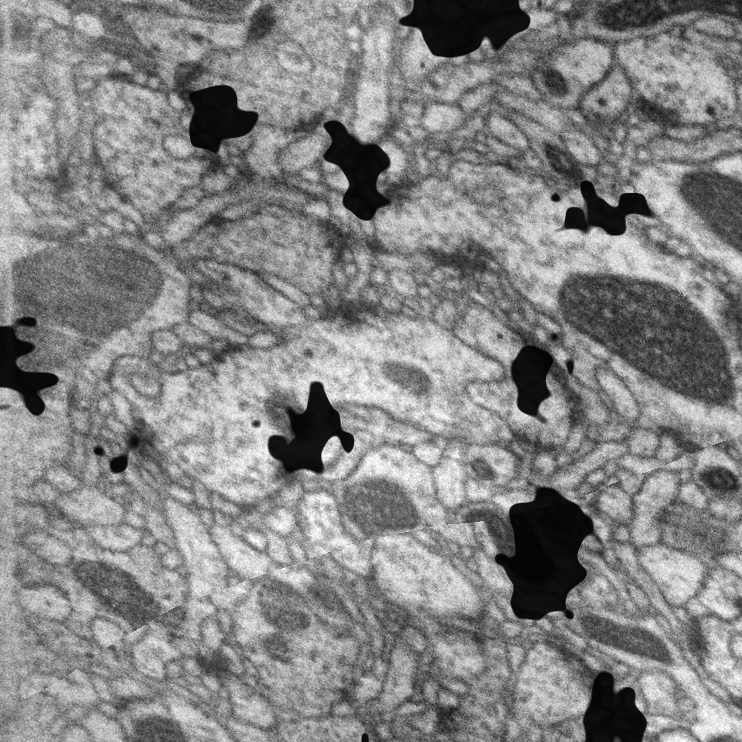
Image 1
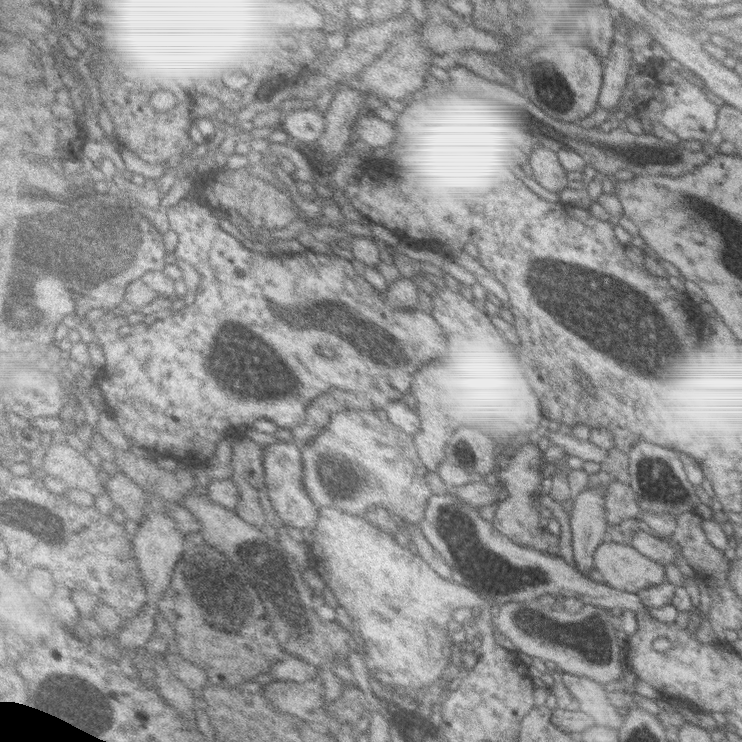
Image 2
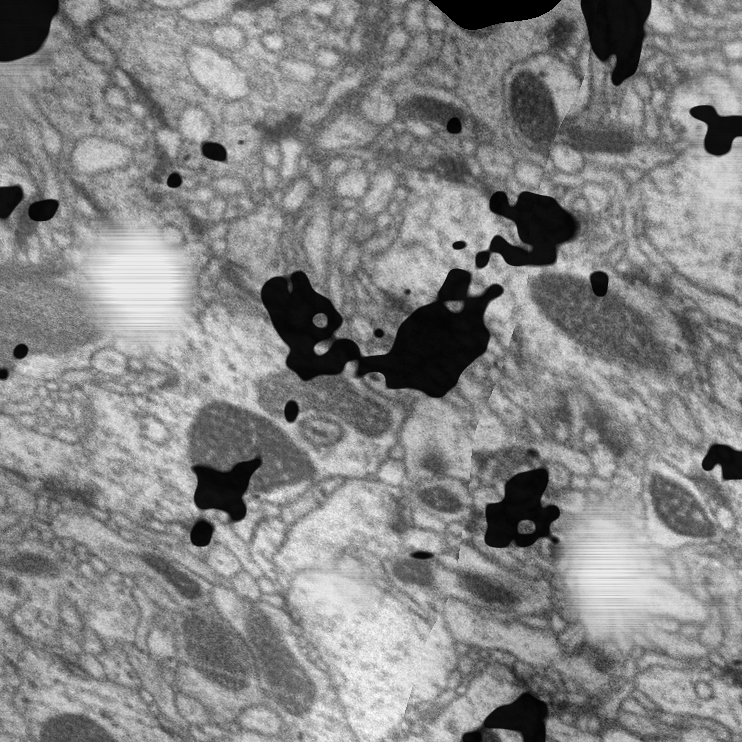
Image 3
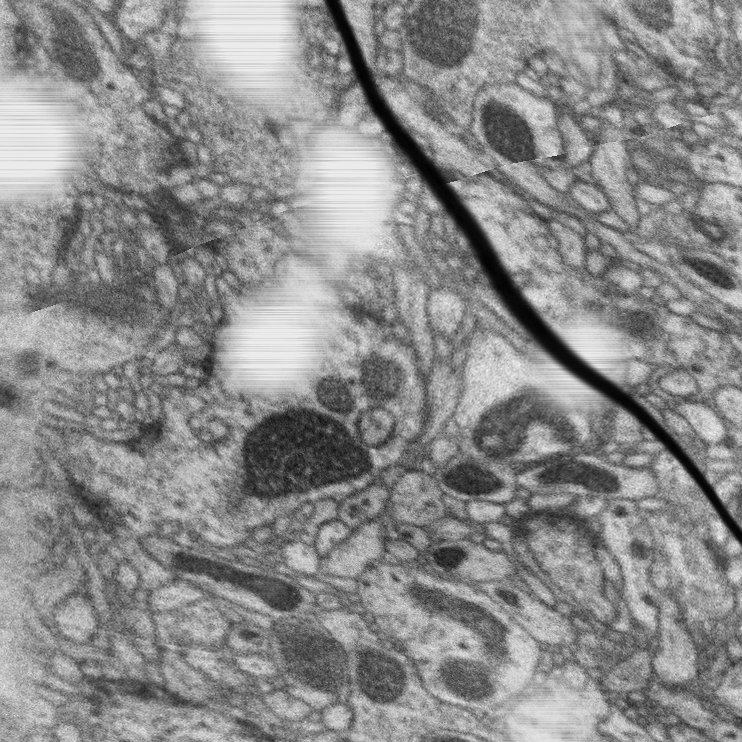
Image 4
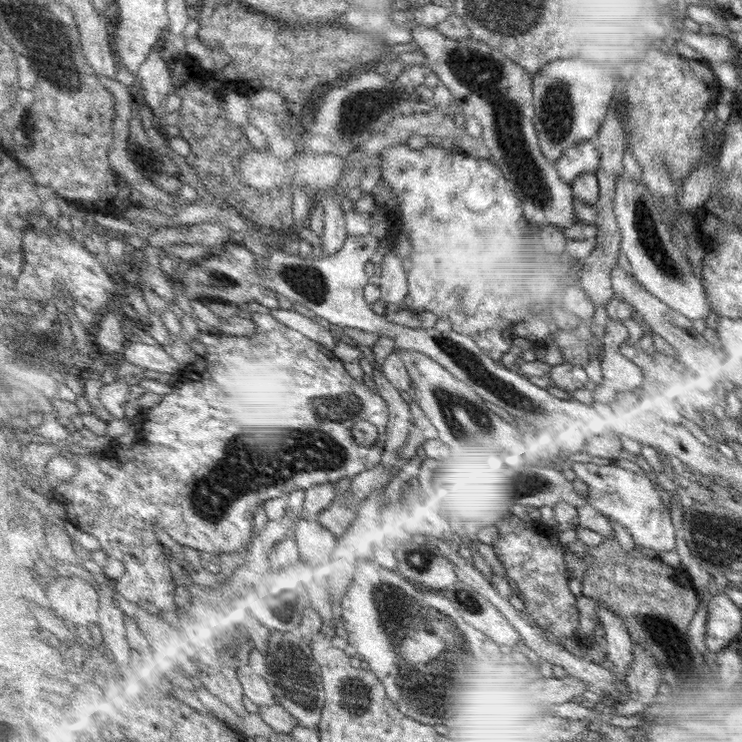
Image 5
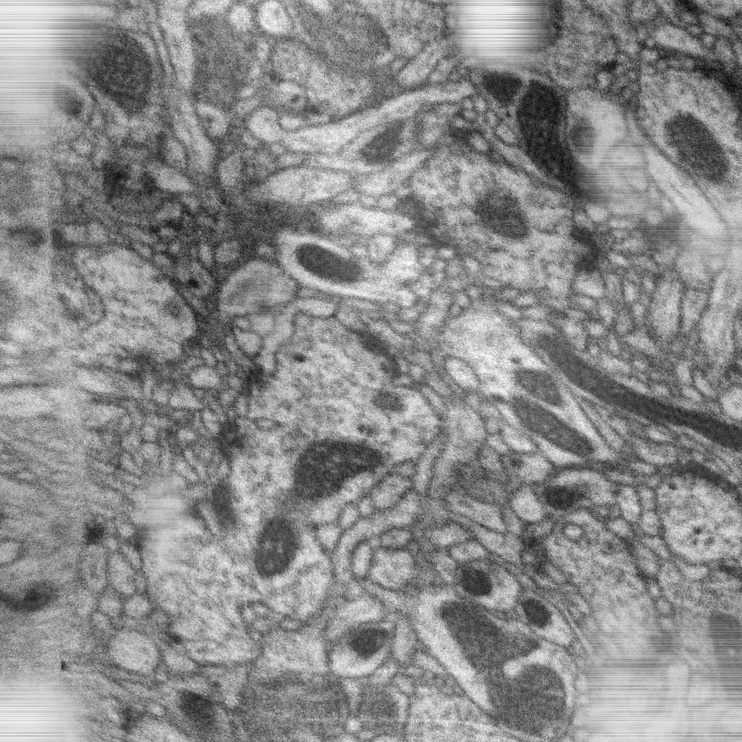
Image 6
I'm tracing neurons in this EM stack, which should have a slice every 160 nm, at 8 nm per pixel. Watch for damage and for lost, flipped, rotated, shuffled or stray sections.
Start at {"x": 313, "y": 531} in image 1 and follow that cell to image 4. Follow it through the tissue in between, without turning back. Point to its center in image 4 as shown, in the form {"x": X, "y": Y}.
{"x": 336, "y": 533}

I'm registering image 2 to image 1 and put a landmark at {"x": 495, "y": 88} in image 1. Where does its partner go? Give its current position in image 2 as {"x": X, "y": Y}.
{"x": 503, "y": 92}

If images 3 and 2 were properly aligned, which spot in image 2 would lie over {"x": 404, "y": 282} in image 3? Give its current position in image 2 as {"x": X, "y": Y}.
{"x": 413, "y": 221}

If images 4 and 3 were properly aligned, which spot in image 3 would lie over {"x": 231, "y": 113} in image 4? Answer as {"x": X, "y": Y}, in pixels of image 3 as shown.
{"x": 205, "y": 103}

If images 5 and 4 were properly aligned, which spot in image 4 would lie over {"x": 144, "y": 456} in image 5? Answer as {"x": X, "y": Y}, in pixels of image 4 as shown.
{"x": 174, "y": 455}

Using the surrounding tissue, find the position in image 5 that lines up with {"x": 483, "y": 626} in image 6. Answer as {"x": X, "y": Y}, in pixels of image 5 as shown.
{"x": 400, "y": 611}

